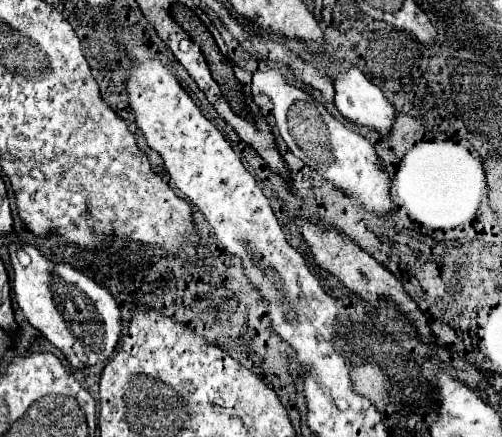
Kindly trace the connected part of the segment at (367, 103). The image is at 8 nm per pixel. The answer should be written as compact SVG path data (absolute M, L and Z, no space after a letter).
M353 63L343 67L337 75L333 75L333 87L335 87L333 103L347 121L353 121L359 125L369 125L369 127L377 129L379 133L389 131L389 125L393 123L393 117L395 117L395 107L383 97L381 89L377 85L373 85Z

